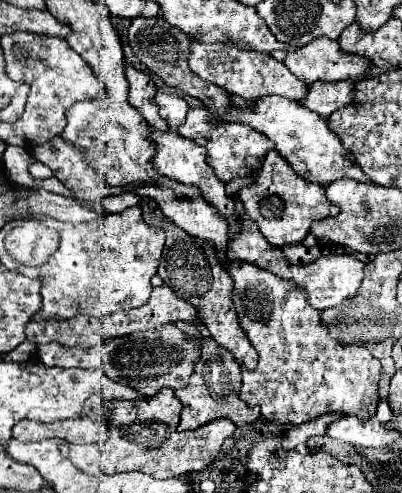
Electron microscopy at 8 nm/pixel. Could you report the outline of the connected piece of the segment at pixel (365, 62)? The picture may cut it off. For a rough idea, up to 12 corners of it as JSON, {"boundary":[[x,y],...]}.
{"boundary":[[317,37],[270,53],[307,85],[367,75],[369,59]]}

